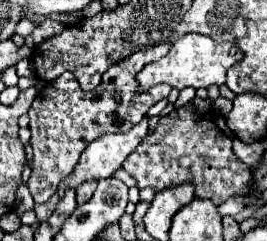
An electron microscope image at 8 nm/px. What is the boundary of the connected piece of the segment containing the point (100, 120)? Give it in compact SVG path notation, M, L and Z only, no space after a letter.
M163 41L155 47L129 55L127 59L115 63L115 67L109 67L109 71L103 75L101 85L97 85L93 91L83 91L77 79L73 77L73 73L69 71L45 85L45 89L35 97L29 109L33 173L27 181L27 187L35 203L45 203L57 191L57 185L61 183L61 179L75 169L75 163L79 161L79 155L87 147L87 143L91 143L103 133L129 131L135 123L139 123L145 117L149 107L153 107L157 101L169 95L171 87L141 91L137 85L137 73L147 63L165 57L169 49L171 49L171 43Z

